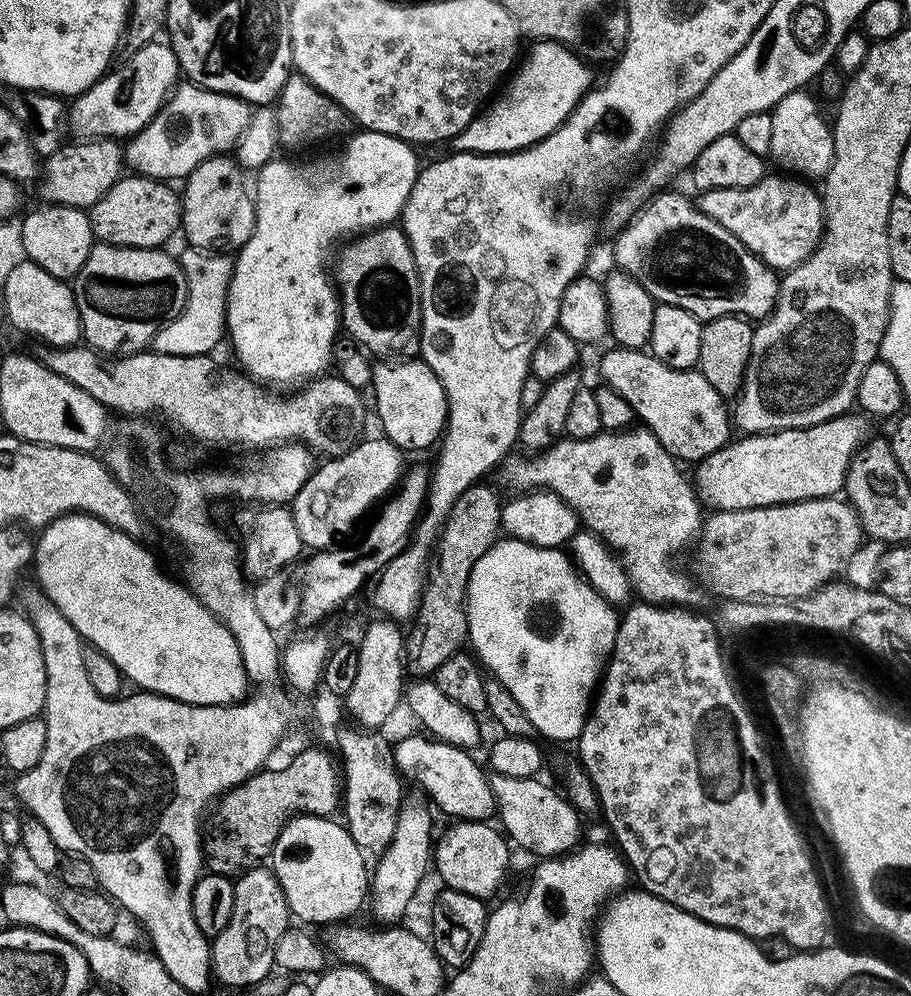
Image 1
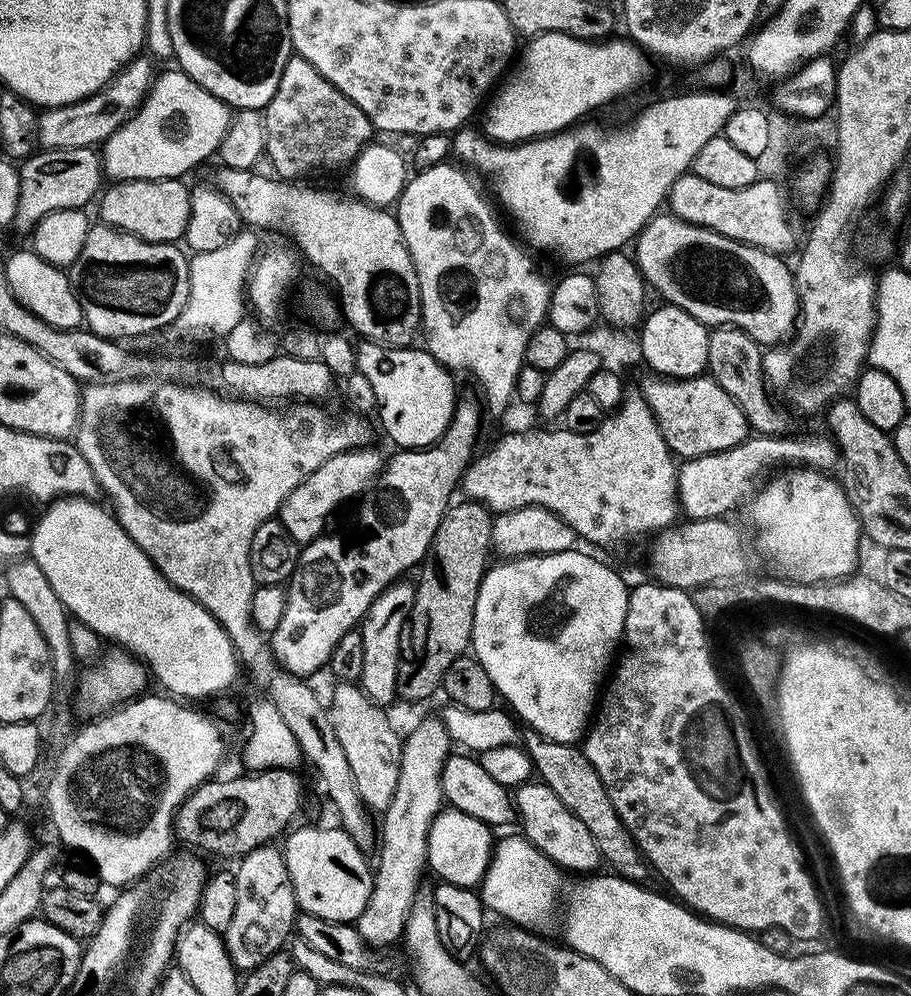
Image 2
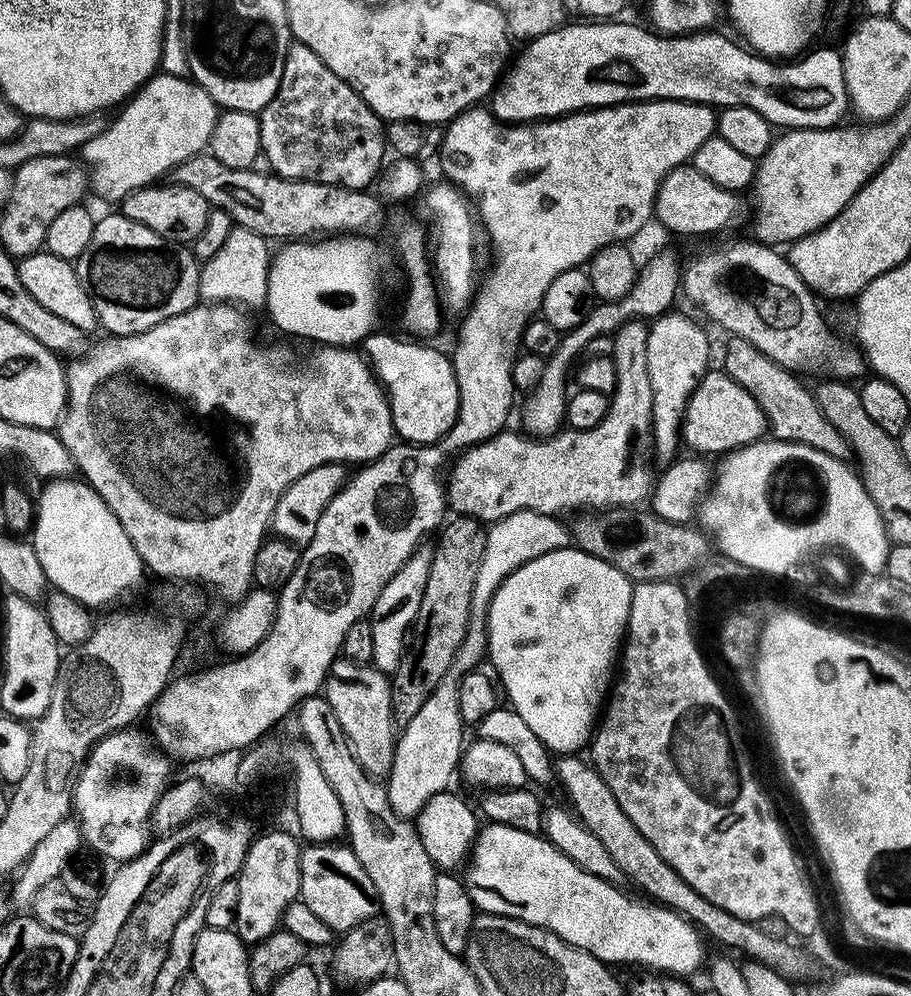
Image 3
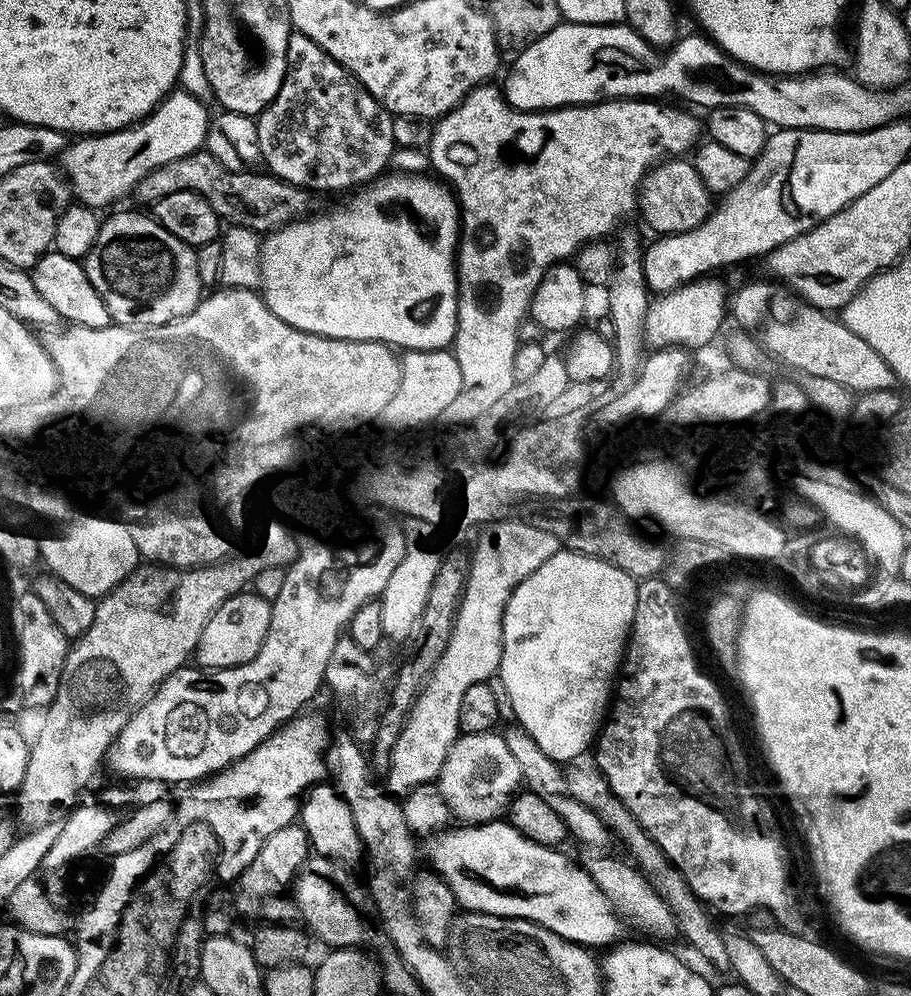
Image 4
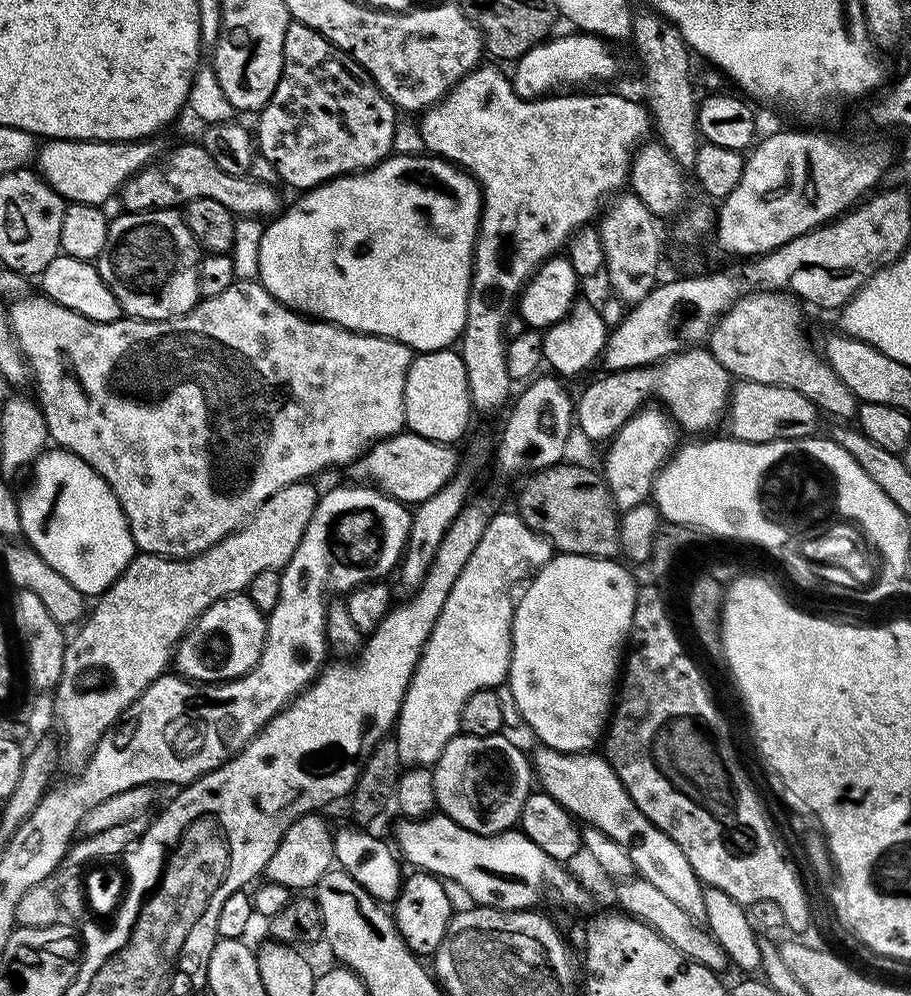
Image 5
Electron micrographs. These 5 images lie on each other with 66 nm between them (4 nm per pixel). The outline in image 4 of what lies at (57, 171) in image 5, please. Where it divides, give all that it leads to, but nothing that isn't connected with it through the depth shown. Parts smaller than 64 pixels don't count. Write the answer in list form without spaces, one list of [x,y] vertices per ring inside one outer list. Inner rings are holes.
[[[173,90],[151,114],[136,124],[131,124],[129,128],[120,128],[116,132],[84,134],[73,139],[58,157],[59,167],[68,181],[73,197],[93,210],[101,210],[100,208],[106,207],[107,204],[122,199],[127,192],[128,195],[135,193],[138,182],[142,182],[146,174],[166,166],[166,162],[174,162],[174,158],[186,158],[186,154],[201,151],[204,148],[210,119],[210,111],[208,112],[204,103],[199,96],[192,96],[183,90]]]

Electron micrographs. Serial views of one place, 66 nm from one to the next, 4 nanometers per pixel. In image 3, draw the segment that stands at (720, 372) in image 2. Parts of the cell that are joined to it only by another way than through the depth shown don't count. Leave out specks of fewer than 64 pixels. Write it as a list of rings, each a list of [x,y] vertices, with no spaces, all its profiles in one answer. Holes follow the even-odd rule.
[[[732,338],[729,341],[728,349],[724,352],[723,371],[734,378],[734,382],[741,384],[762,406],[764,416],[768,419],[767,431],[775,439],[817,448],[845,462],[853,459],[848,439],[844,437],[842,430],[830,423],[826,414],[822,414],[815,395],[799,380],[801,377],[795,371],[775,364],[748,340]]]

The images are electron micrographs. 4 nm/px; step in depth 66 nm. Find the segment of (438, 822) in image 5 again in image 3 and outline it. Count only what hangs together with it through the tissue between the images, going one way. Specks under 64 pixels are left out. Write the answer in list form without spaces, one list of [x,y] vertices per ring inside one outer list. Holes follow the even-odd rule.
[[[485,823],[476,833],[470,863],[463,872],[468,897],[481,913],[509,916],[550,930],[609,966],[637,964],[644,968],[640,970],[677,978],[689,978],[705,967],[705,937],[686,916],[644,898],[635,900],[613,881],[582,870],[543,835]]]

